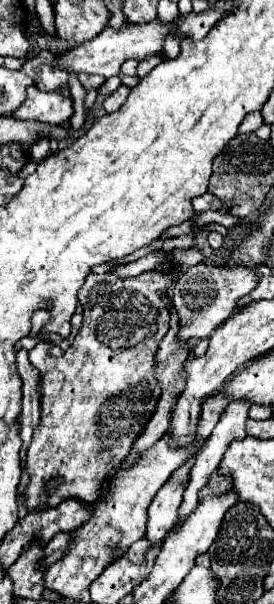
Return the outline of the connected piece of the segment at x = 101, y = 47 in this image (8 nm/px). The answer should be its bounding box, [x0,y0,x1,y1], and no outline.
[55,21,169,77]

